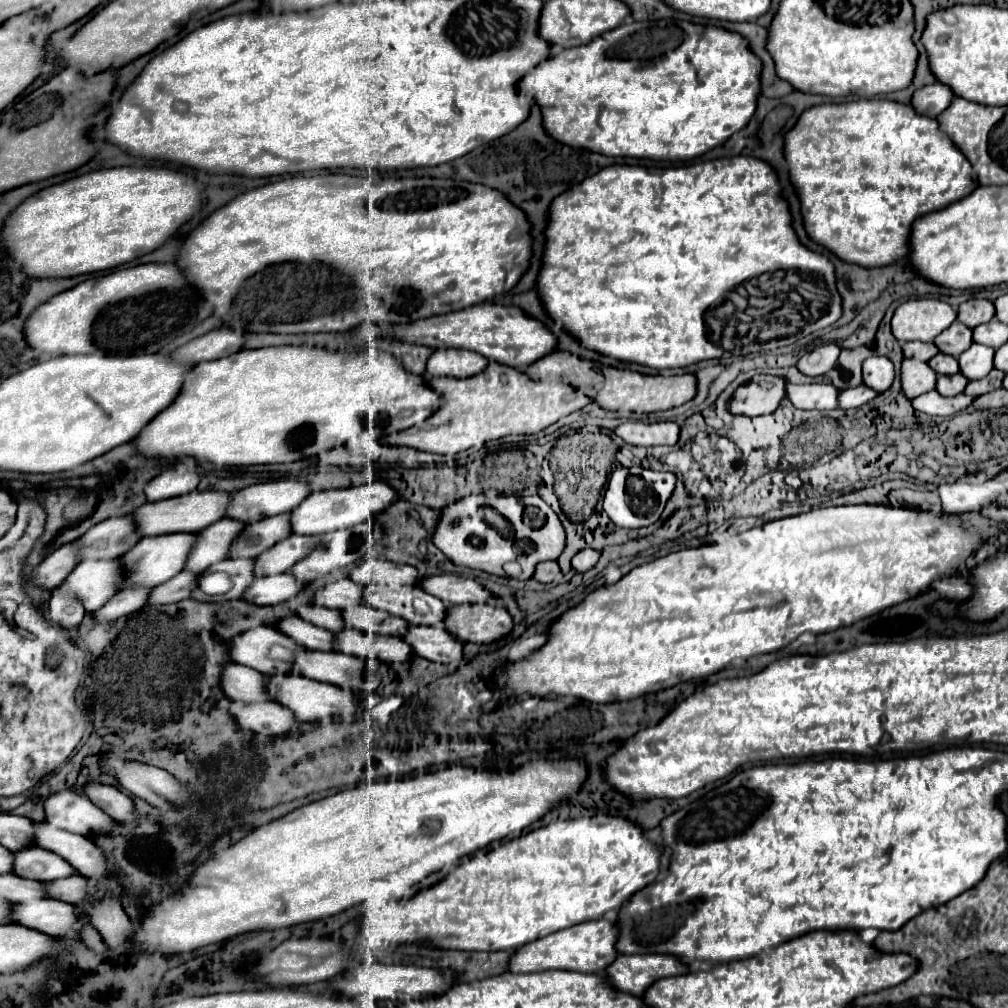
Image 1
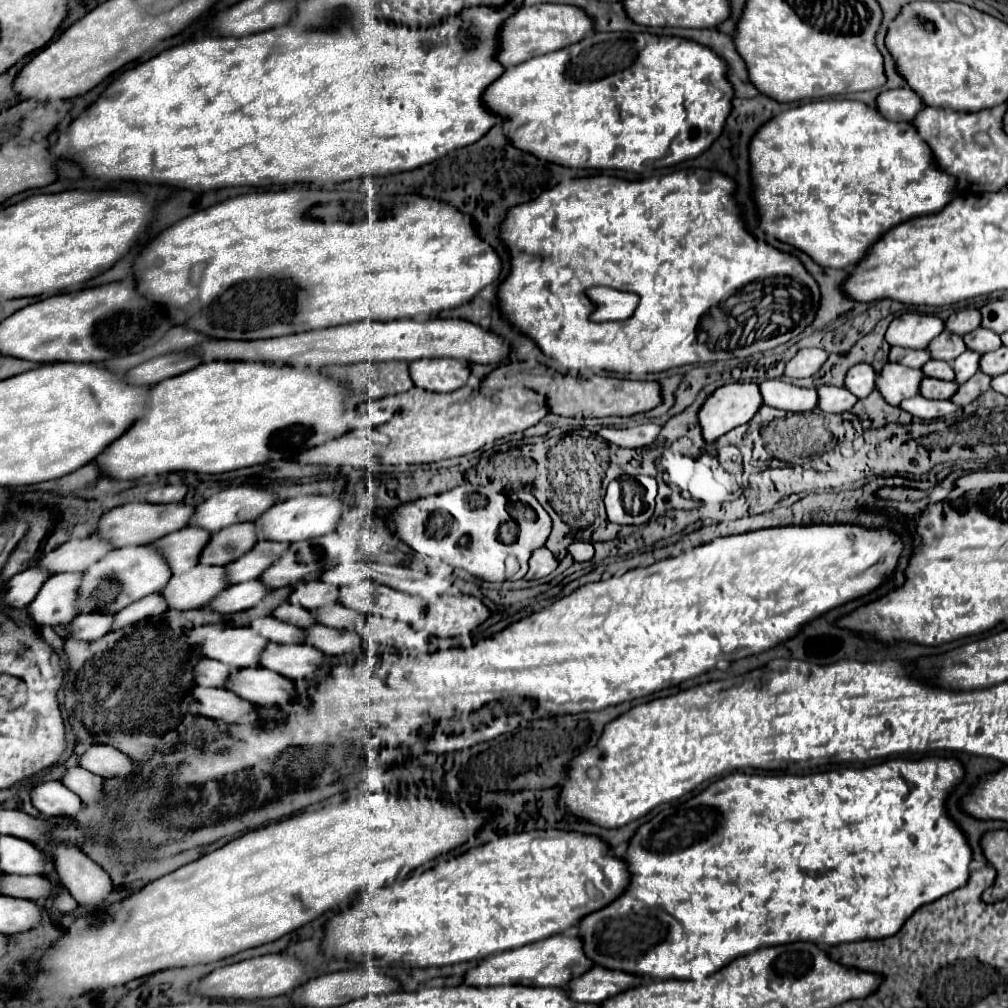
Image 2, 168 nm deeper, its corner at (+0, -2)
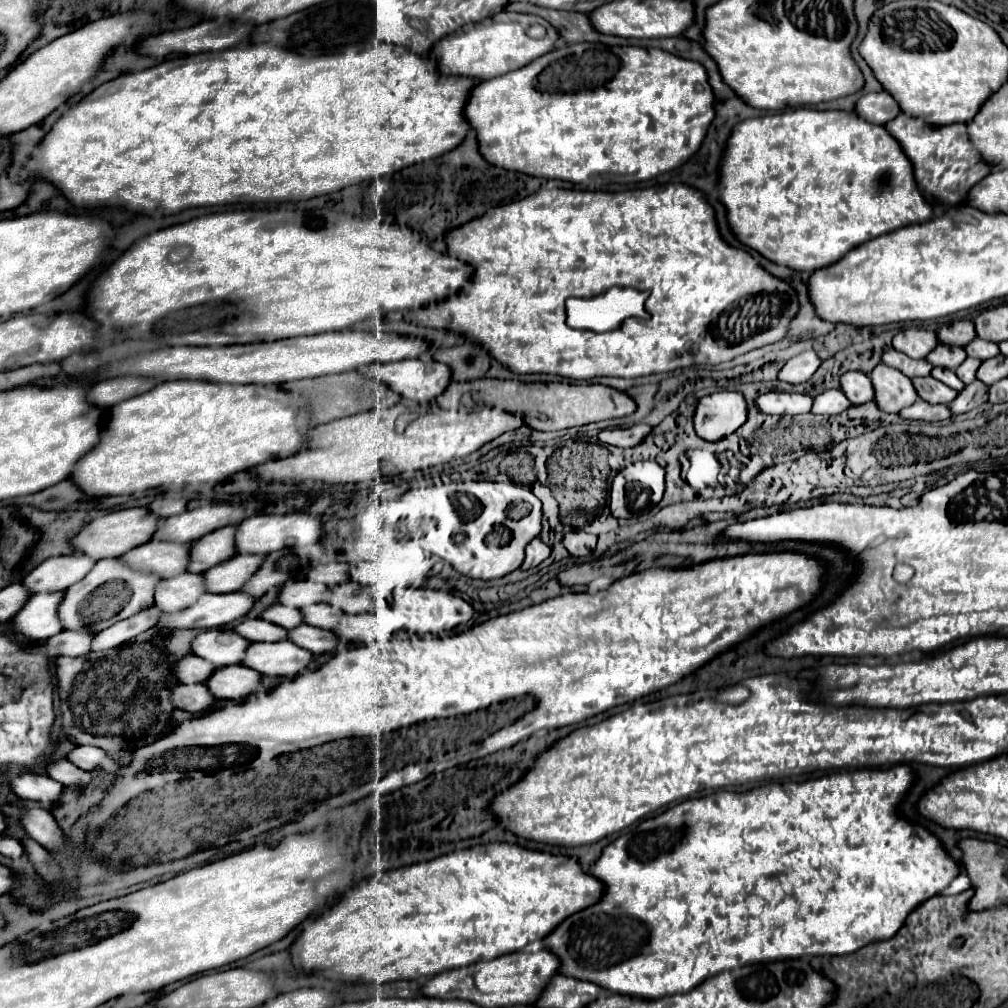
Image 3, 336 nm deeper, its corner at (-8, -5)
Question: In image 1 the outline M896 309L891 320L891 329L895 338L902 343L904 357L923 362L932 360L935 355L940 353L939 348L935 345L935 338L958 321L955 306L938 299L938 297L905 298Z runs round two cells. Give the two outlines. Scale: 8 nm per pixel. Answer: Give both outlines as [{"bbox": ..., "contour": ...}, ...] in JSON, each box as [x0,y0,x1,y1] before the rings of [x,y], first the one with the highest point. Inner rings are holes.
[{"bbox":[891,297,958,343],"contour":[[[938,297],[905,298],[891,320],[893,335],[900,343],[931,342],[958,321],[955,306]]]},{"bbox":[902,341,940,362],"contour":[[[910,341],[902,343],[902,351],[904,357],[918,359],[923,362],[932,360],[935,355],[940,353],[939,348],[934,341],[920,342]]]}]

